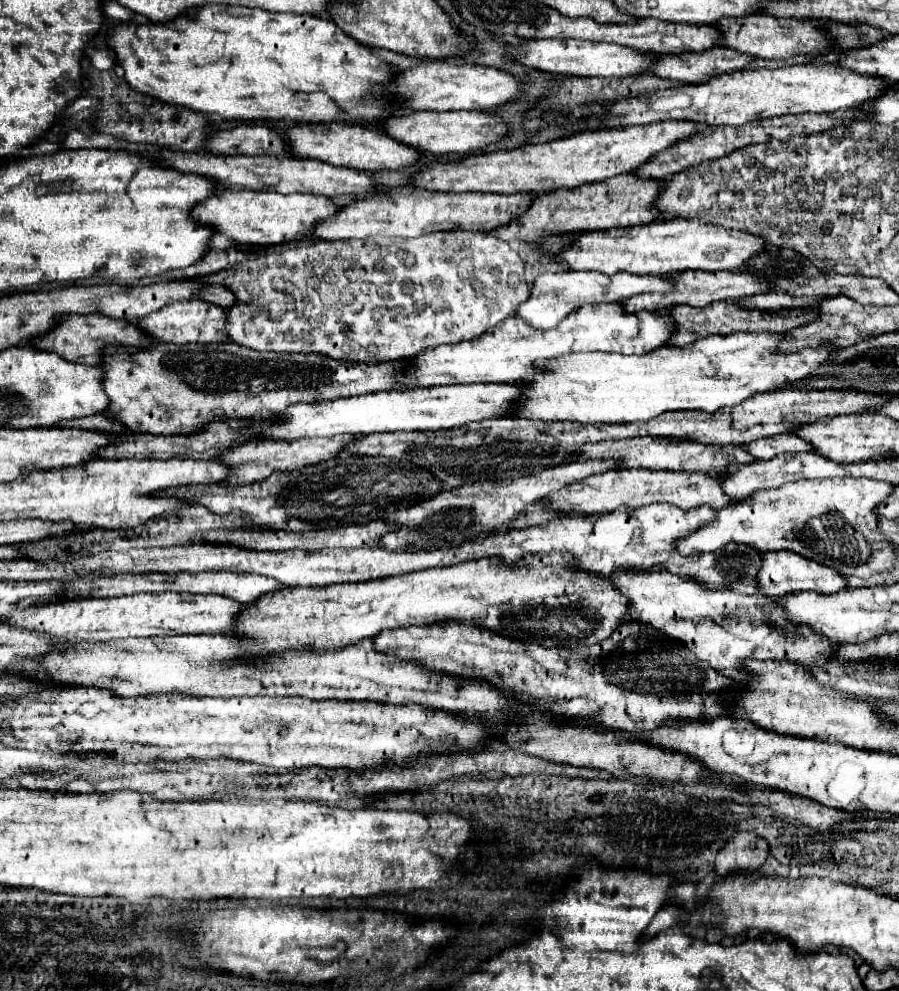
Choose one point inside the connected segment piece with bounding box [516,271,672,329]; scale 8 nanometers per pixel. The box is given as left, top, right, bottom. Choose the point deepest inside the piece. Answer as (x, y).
(553, 296)

